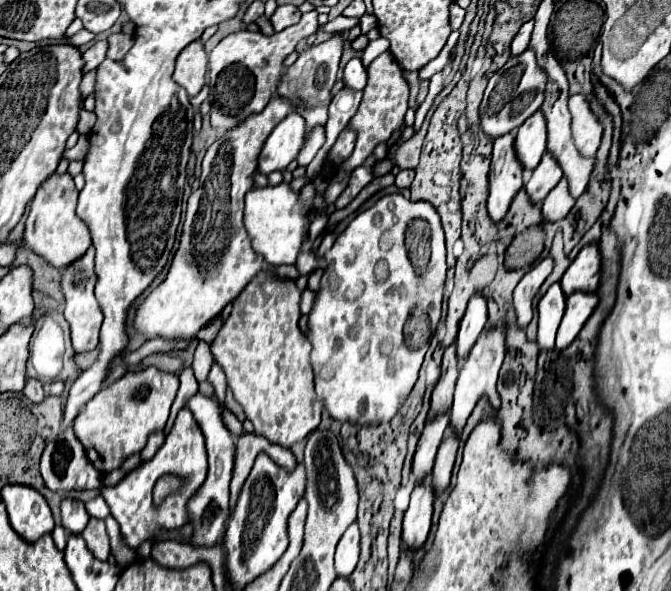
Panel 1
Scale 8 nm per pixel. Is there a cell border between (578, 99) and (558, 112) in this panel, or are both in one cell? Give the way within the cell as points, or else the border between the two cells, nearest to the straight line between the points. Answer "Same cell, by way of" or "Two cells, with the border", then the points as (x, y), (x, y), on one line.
Two cells, with the border (570, 95), (568, 107), (572, 116), (571, 129), (573, 140), (583, 156), (587, 158), (596, 156)

